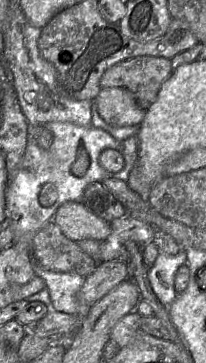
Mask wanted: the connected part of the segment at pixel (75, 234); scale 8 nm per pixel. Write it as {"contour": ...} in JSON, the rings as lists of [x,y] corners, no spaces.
{"contour":[[[65,202],[57,209],[52,221],[73,241],[103,241],[111,233],[110,223],[93,214],[81,202]]]}

